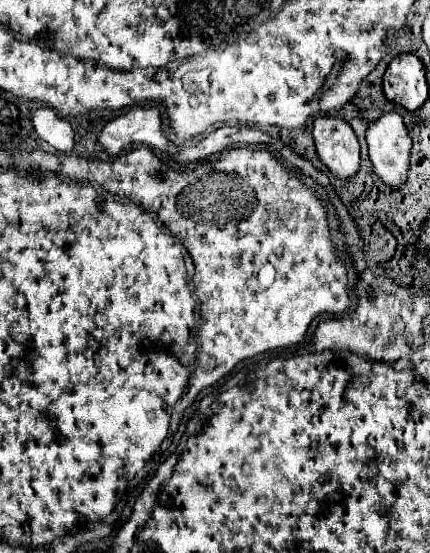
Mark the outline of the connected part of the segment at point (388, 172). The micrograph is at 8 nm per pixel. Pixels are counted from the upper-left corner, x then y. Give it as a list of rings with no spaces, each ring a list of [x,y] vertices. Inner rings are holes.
[[[396,111],[382,113],[366,131],[370,149],[370,161],[374,173],[388,185],[400,187],[406,181],[408,157],[410,157],[410,135]]]

